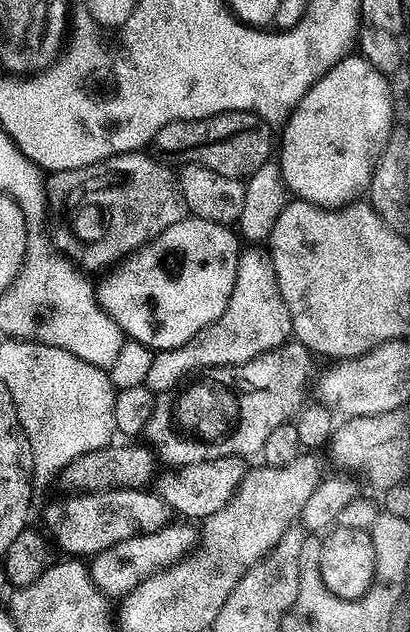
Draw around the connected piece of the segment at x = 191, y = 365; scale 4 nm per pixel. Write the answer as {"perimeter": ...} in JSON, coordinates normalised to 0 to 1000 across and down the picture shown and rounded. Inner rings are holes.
{"perimeter":[[[639,392],[600,394],[583,400],[566,465],[556,468],[546,494],[537,494],[517,513],[478,525],[468,538],[439,544],[439,551],[378,559],[351,606],[378,625],[427,616],[466,589],[490,589],[505,579],[573,579],[602,573],[676,547],[698,546],[710,533],[702,487],[683,468],[668,419],[651,397]]]}

